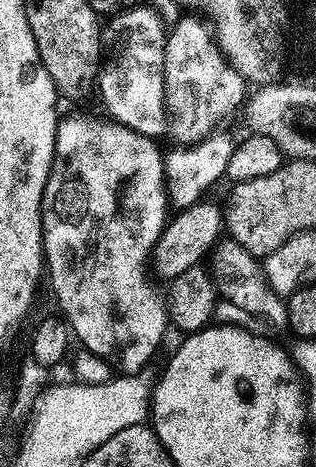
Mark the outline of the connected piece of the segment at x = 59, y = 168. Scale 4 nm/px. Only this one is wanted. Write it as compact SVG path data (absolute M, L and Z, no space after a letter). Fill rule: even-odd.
M66 117L60 120L55 136L55 158L49 171L49 179L45 183L43 192L43 255L45 258L45 269L49 274L59 299L59 305L64 309L66 320L69 322L70 332L77 338L84 350L101 358L110 359L117 366L118 372L123 375L139 375L151 361L151 356L159 349L163 336L169 330L169 314L164 298L155 294L154 289L143 281L127 281L123 285L123 245L147 245L154 247L157 239L162 235L164 227L169 220L169 202L163 183L163 158L164 154L159 153L156 138L147 137L138 133L136 129L130 129L119 124L118 121L99 117ZM79 285L87 285L84 293L79 293Z

